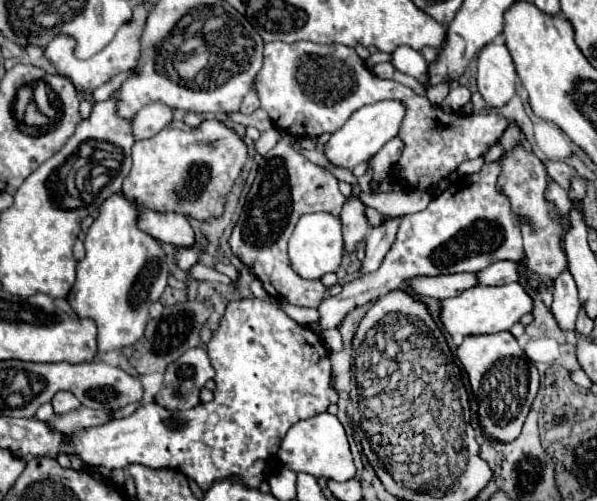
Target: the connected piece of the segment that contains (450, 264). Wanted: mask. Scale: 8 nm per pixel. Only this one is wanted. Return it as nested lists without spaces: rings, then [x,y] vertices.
[[[499,161],[485,163],[479,173],[459,177],[451,183],[449,189],[435,197],[425,211],[401,217],[395,243],[385,255],[381,267],[371,275],[361,275],[359,279],[345,283],[339,295],[323,299],[319,305],[319,323],[313,331],[321,335],[323,331],[337,327],[355,307],[375,301],[393,289],[405,289],[405,281],[411,277],[463,271],[477,273],[495,261],[519,263],[525,259],[519,233],[521,219],[511,213],[509,199],[497,191],[499,171]]]

